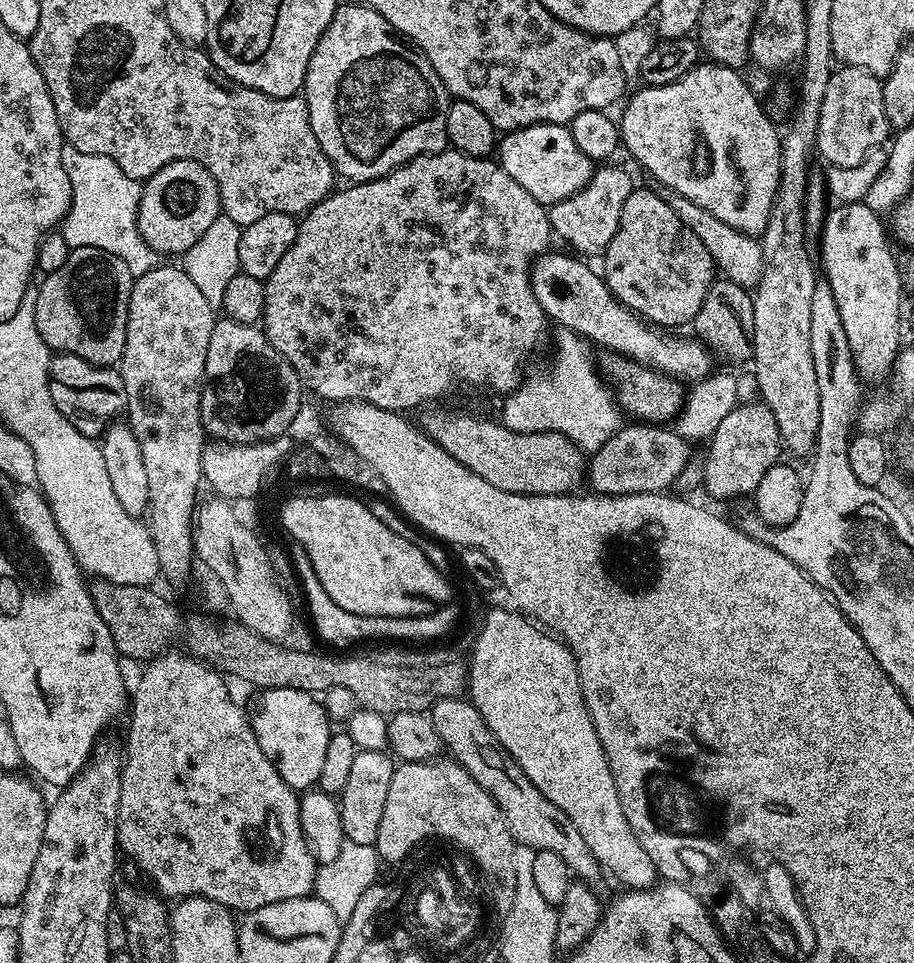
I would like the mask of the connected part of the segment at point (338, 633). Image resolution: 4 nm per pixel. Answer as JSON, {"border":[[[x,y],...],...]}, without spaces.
{"border":[[[299,546],[290,552],[291,567],[298,577],[299,587],[304,587],[304,596],[308,599],[308,612],[312,615],[312,628],[329,644],[332,650],[352,650],[355,644],[364,644],[367,640],[387,642],[392,636],[412,636],[412,616],[397,616],[395,618],[365,618],[358,614],[350,614],[350,610],[342,610],[322,590],[322,582],[318,582],[318,574],[314,574],[314,566],[310,566],[310,558],[306,550]]]}

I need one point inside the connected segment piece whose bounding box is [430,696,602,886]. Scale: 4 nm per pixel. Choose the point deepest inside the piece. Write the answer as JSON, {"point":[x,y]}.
{"point":[534,821]}

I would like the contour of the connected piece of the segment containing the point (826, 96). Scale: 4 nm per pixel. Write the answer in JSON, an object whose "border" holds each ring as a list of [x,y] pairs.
{"border":[[[848,65],[835,69],[827,80],[819,111],[816,131],[817,153],[833,167],[854,167],[859,165],[866,153],[881,147],[889,139],[891,128],[882,110],[883,83],[860,67]]]}

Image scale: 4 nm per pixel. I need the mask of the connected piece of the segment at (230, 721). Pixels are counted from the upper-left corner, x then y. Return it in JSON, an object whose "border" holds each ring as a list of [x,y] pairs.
{"border":[[[165,651],[154,660],[147,661],[144,673],[136,684],[136,693],[131,693],[132,721],[128,724],[128,749],[122,752],[120,770],[120,818],[116,822],[116,839],[121,853],[129,852],[132,860],[140,864],[140,868],[152,879],[151,887],[161,897],[205,896],[207,900],[218,902],[232,909],[236,914],[257,912],[262,906],[270,906],[274,902],[297,900],[309,895],[315,886],[318,861],[316,853],[308,839],[304,836],[300,821],[300,796],[297,789],[286,786],[274,770],[270,758],[262,754],[262,746],[258,746],[258,738],[252,729],[252,722],[247,711],[243,712],[232,701],[228,693],[225,677],[217,672],[211,664],[189,654],[187,651]]]}

